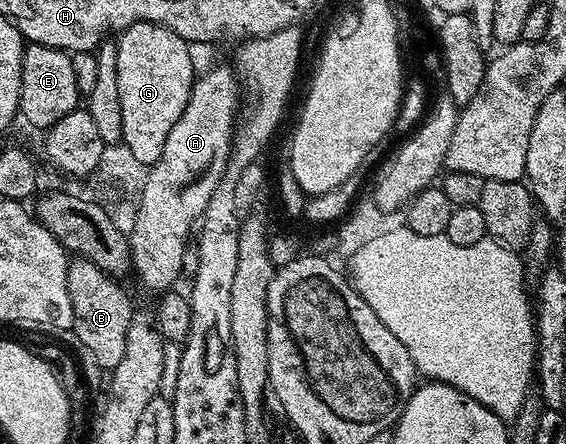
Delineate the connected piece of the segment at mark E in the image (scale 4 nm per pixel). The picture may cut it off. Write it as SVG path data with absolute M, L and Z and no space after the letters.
M28 43L22 57L22 85L20 86L21 120L25 119L32 127L47 129L52 127L66 113L77 110L82 96L78 89L78 81L74 81L74 65L69 52L59 51L50 45Z

